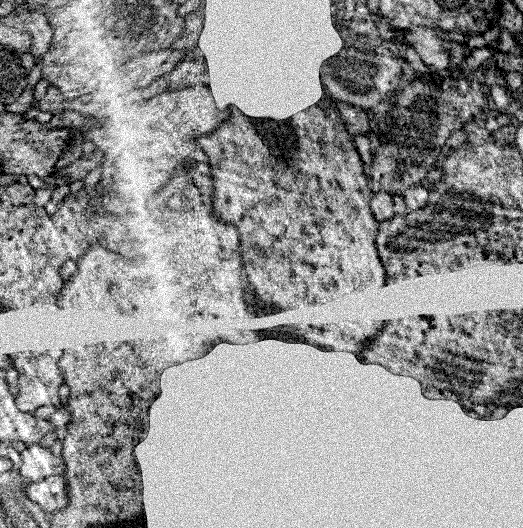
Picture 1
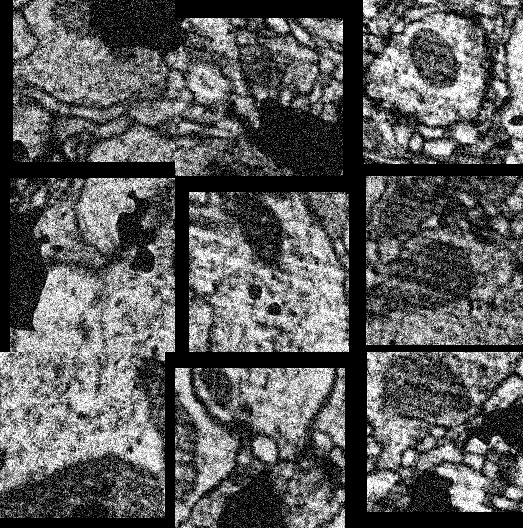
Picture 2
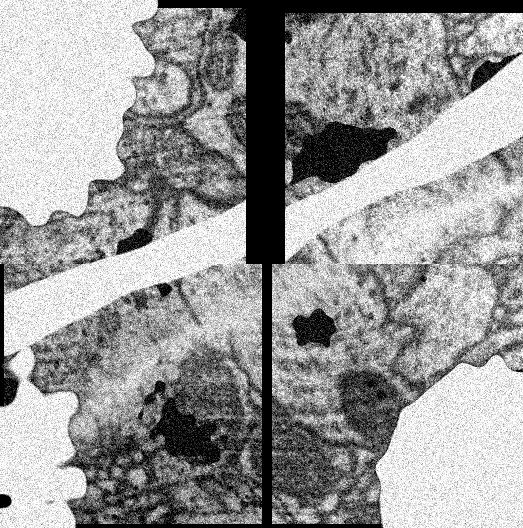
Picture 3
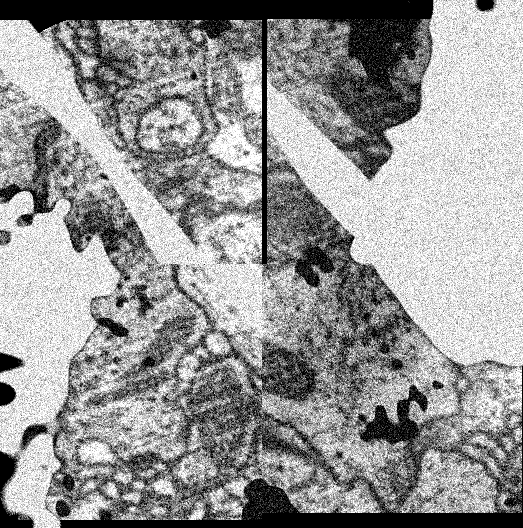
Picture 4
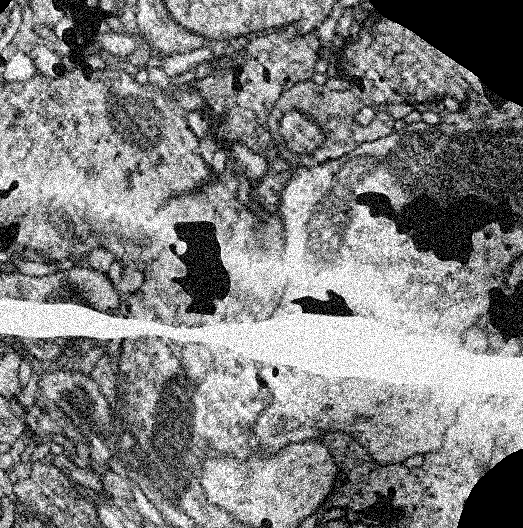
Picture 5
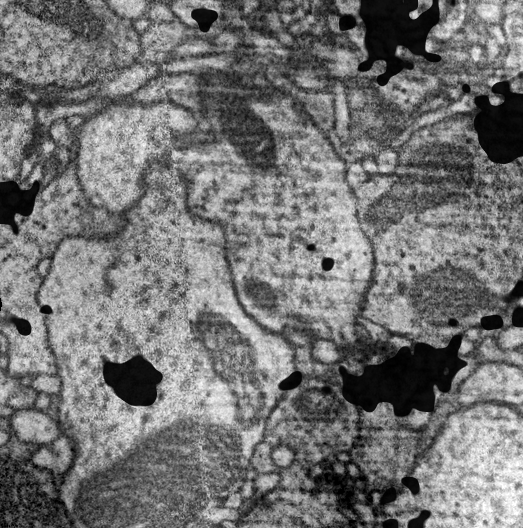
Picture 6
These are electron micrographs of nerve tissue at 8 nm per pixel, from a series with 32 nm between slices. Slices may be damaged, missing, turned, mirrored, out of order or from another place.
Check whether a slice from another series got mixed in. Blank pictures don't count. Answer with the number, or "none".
none

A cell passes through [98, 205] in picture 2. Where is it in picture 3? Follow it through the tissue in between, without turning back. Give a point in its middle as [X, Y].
[450, 305]

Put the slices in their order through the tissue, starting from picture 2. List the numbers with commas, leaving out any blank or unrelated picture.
2, 6, 5, 1, 4, 3

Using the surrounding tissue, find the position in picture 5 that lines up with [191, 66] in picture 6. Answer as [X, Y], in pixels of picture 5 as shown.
[168, 505]

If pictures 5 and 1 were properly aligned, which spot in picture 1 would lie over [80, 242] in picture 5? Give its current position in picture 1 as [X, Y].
[439, 194]

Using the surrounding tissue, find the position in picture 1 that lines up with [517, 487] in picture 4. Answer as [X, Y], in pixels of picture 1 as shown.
[96, 151]

